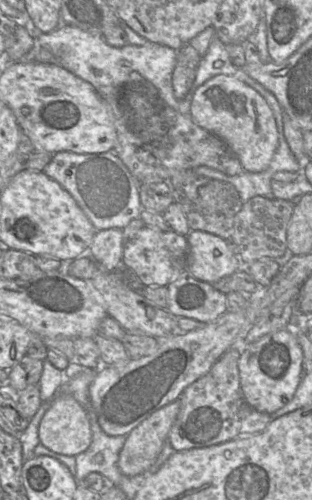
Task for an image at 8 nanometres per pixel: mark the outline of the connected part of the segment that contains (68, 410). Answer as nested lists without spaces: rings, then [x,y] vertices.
[[[57,394],[51,401],[40,422],[38,436],[43,446],[66,456],[86,451],[92,441],[86,411],[68,394]]]

